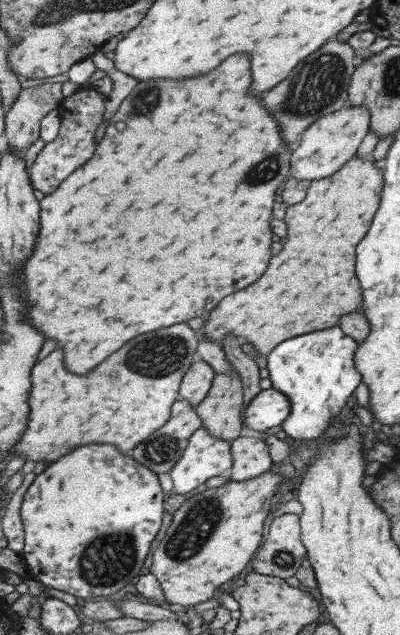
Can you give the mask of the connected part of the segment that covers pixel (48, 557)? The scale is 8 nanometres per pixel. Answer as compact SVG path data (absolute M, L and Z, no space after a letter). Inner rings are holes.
M82 445L82 447L76 447L74 451L70 451L68 455L60 457L46 471L42 471L38 477L35 477L24 494L20 518L25 531L25 544L19 556L26 562L27 576L40 581L40 583L49 588L60 589L60 591L66 591L66 593L70 593L70 595L74 595L76 598L83 597L84 599L86 597L100 598L112 595L123 587L128 587L130 583L137 579L136 575L138 575L138 571L142 569L142 565L146 562L148 551L153 549L154 545L150 547L150 543L154 541L155 544L160 537L159 531L162 527L164 516L163 499L164 492L160 482L158 482L157 473L136 461L132 455L128 453L122 455L114 445Z

